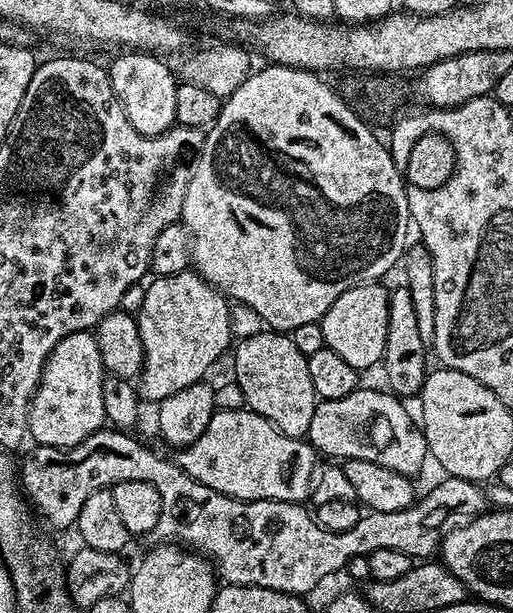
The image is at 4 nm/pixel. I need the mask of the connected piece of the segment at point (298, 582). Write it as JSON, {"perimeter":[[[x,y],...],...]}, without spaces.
{"perimeter":[[[101,429],[70,449],[33,446],[18,469],[20,487],[29,504],[52,526],[58,529],[68,526],[71,528],[77,522],[80,508],[92,491],[111,488],[118,482],[133,479],[151,482],[162,499],[160,523],[156,523],[153,540],[158,543],[181,544],[205,555],[212,562],[217,576],[227,585],[255,585],[291,595],[307,595],[333,573],[342,573],[351,559],[357,556],[369,557],[372,551],[404,551],[404,555],[412,559],[433,558],[441,550],[442,541],[451,529],[457,529],[458,526],[481,517],[488,509],[486,497],[478,490],[481,488],[475,482],[446,475],[439,485],[432,486],[423,497],[421,494],[404,511],[366,511],[356,527],[333,533],[320,527],[309,508],[302,509],[306,507],[293,501],[238,501],[234,497],[225,497],[222,493],[212,491],[212,487],[204,487],[204,483],[188,476],[177,462],[164,459],[130,436],[132,435],[123,430]]]}

